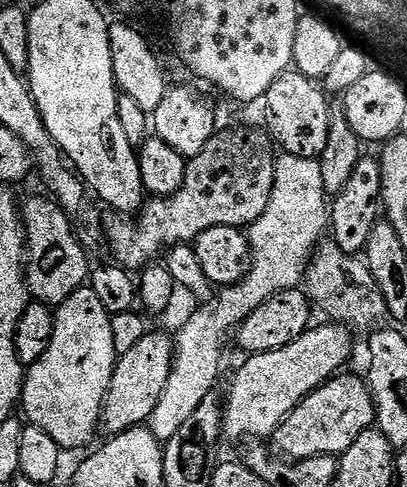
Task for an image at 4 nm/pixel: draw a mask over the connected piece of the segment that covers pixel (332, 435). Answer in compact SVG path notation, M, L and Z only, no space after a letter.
M337 375L325 385L318 386L306 399L302 399L290 411L274 434L274 442L285 458L299 463L311 457L327 457L345 453L362 431L373 428L376 422L375 399L363 376Z

